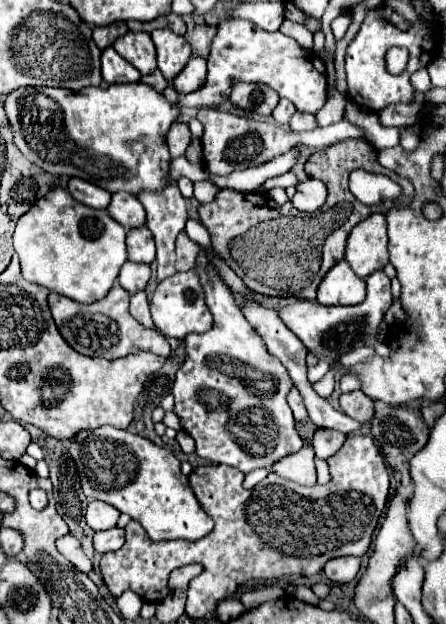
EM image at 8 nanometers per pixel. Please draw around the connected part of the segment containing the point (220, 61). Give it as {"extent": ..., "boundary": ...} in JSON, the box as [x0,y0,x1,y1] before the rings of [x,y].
{"extent":[180,19,326,113],"boundary":[[[222,19],[218,23],[218,33],[212,41],[212,51],[208,55],[208,77],[206,83],[188,95],[180,95],[180,105],[184,107],[218,107],[230,97],[234,83],[264,83],[272,87],[280,97],[290,99],[298,111],[316,113],[326,103],[326,67],[324,61],[302,49],[292,37],[280,31],[270,33],[254,27],[250,21]]]}

